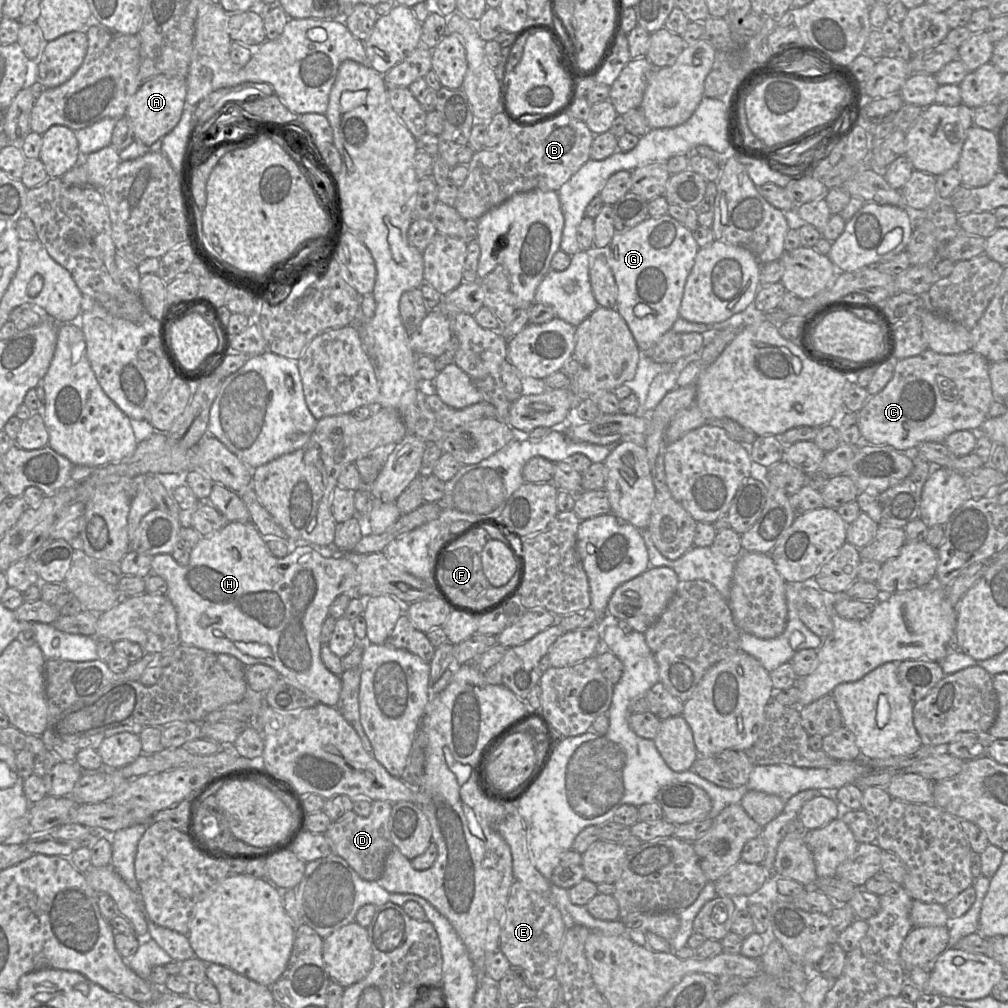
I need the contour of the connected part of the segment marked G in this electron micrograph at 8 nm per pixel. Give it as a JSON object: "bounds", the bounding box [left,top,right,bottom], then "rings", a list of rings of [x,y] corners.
{"bounds":[608,214,699,351],"rings":[[[669,214],[649,217],[622,233],[615,233],[610,243],[608,264],[614,275],[618,295],[616,311],[627,323],[639,349],[648,351],[669,331],[679,316],[679,308],[687,277],[694,265],[699,246],[692,231]]]}

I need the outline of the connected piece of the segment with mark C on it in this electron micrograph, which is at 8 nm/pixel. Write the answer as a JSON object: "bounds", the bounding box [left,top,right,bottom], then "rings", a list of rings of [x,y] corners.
{"bounds":[858,349,996,452],"rings":[[[930,349],[925,350],[919,355],[896,360],[895,369],[891,380],[879,393],[870,396],[863,408],[858,412],[858,426],[863,440],[874,446],[891,446],[899,452],[914,452],[921,442],[943,442],[951,433],[959,430],[978,431],[983,422],[989,417],[988,412],[996,397],[992,390],[991,379],[989,376],[990,361],[981,354],[968,351],[959,354],[940,354]]]}

